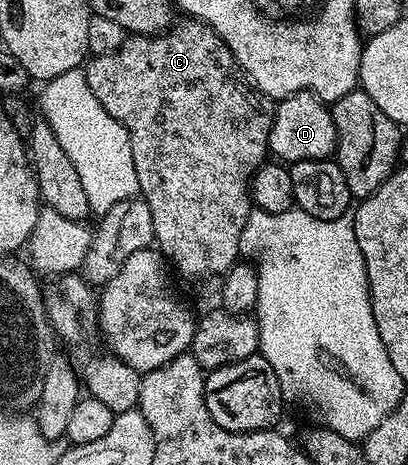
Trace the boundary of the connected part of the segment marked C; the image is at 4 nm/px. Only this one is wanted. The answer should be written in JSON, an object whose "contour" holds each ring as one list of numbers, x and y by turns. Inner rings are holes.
{"contour":[[190,17,184,18,182,21,184,23,176,22,166,33,127,37,116,51,94,56,86,64,85,74,89,81,89,89,93,89,93,97,97,97,97,101,101,101,105,110,114,119,119,120,121,126,129,133,129,141,133,149,133,165,137,169,137,181,139,182,138,194,149,205,149,211,153,213,154,242,157,244,158,250,168,264,174,270,176,267,185,278,196,279,199,283,207,283,210,279,222,280,223,276,227,274,227,270,234,267,240,258,241,233,253,210,251,178,255,176,255,170,263,166,269,155,269,133,275,116,275,103,256,91,250,82,244,81,238,74,235,76,227,72,236,70,235,60,232,59,225,41,221,41,221,37,217,37,217,33,208,23,201,23,198,19]]}

